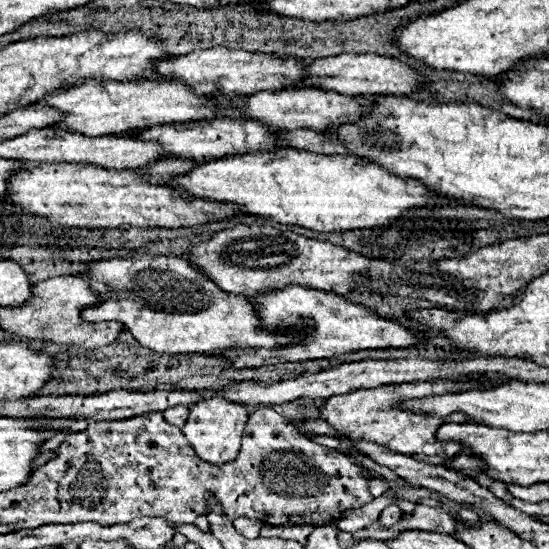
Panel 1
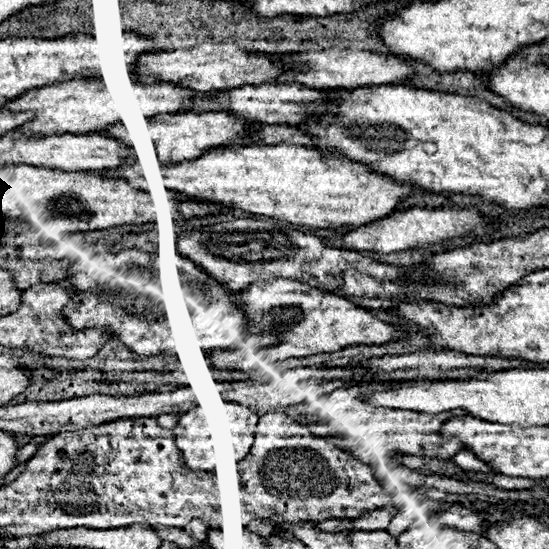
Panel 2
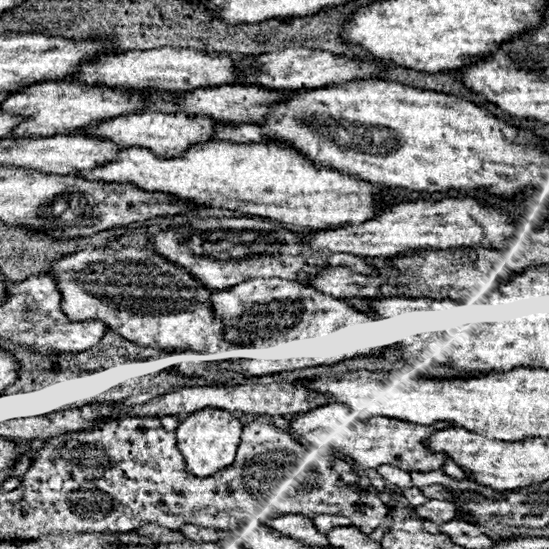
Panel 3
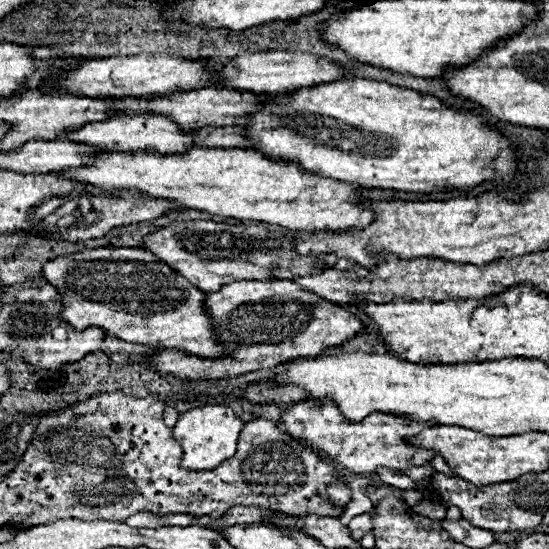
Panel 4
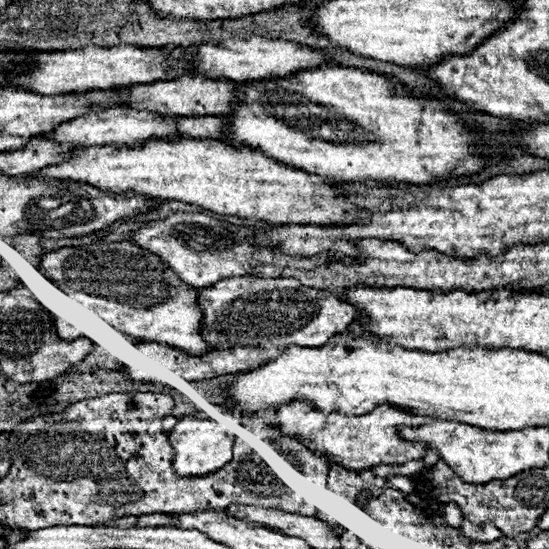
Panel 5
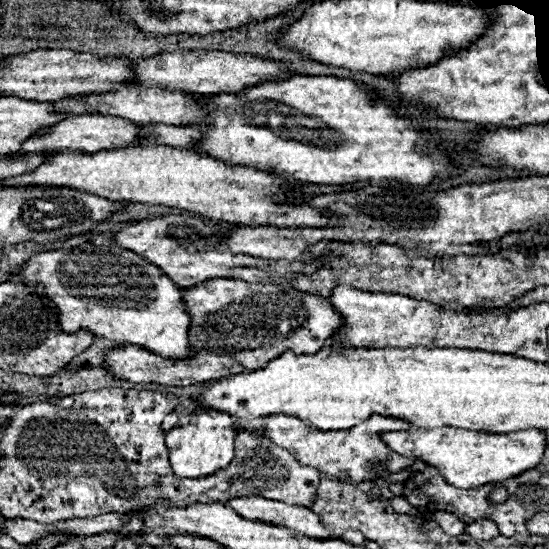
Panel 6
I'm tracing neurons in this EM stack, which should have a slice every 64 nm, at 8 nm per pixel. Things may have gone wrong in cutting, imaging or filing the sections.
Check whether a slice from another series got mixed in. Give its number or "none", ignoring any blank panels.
none

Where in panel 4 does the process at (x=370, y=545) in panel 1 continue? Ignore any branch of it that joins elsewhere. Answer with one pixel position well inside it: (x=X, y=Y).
(x=333, y=534)

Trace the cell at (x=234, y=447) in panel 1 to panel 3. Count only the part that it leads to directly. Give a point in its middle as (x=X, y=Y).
(x=209, y=440)

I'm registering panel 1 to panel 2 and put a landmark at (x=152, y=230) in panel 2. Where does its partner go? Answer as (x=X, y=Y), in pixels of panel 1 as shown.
(x=161, y=232)

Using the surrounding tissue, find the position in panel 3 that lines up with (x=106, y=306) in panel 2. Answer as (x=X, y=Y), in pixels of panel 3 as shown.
(x=107, y=298)

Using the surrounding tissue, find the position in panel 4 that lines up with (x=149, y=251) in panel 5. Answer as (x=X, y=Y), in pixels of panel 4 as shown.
(x=147, y=255)

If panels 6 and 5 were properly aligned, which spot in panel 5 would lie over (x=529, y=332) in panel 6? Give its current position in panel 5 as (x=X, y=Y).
(x=533, y=326)

